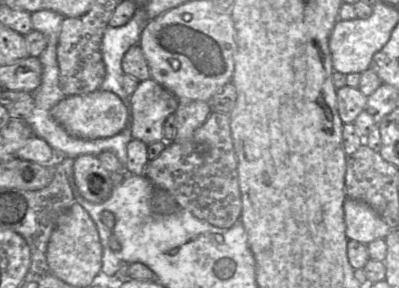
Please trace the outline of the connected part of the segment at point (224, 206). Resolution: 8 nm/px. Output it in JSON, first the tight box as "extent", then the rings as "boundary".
{"extent":[144,112,241,228],"boundary":[[[211,112],[184,143],[169,142],[145,167],[144,176],[155,187],[169,192],[179,208],[218,228],[231,228],[241,216],[241,194],[237,175],[229,115]]]}

